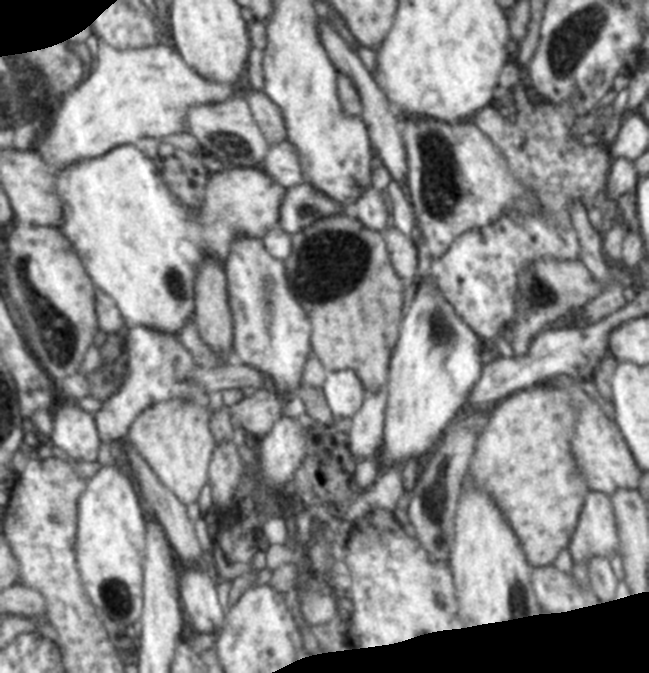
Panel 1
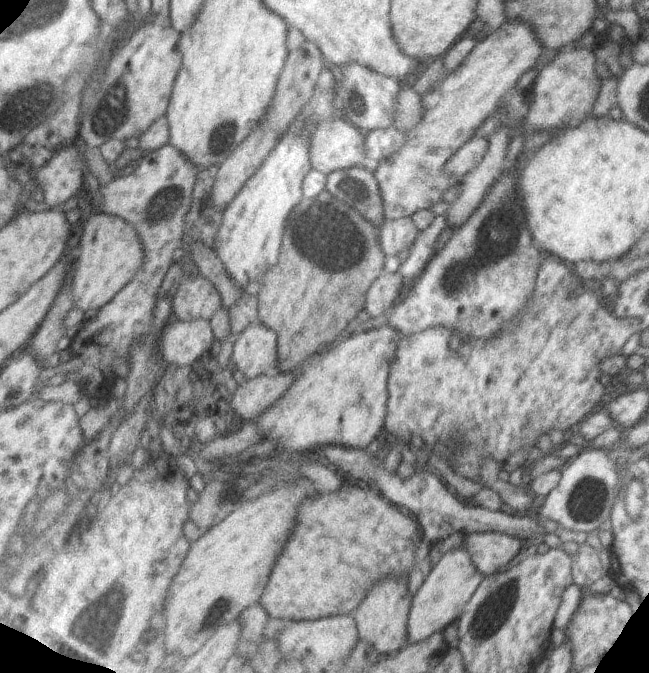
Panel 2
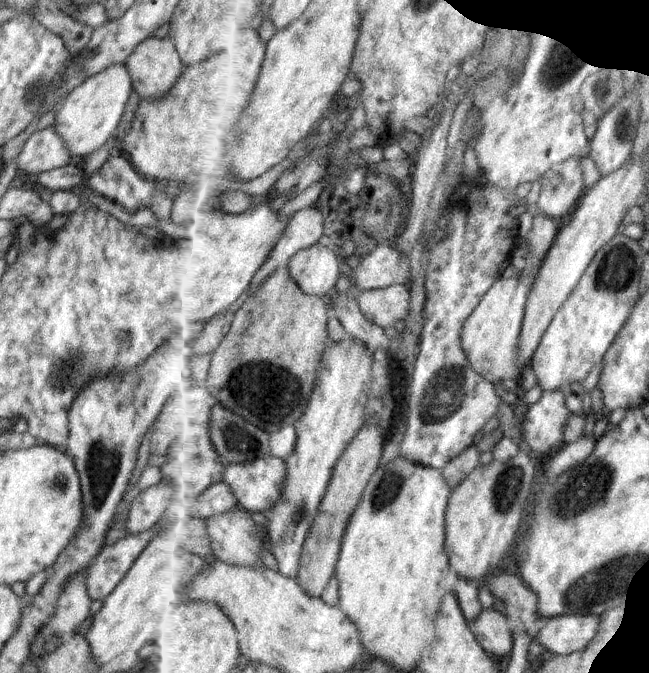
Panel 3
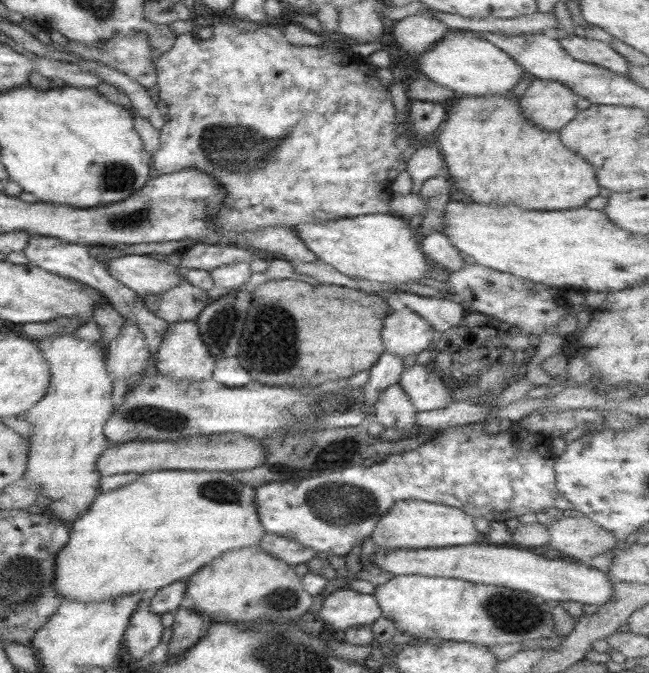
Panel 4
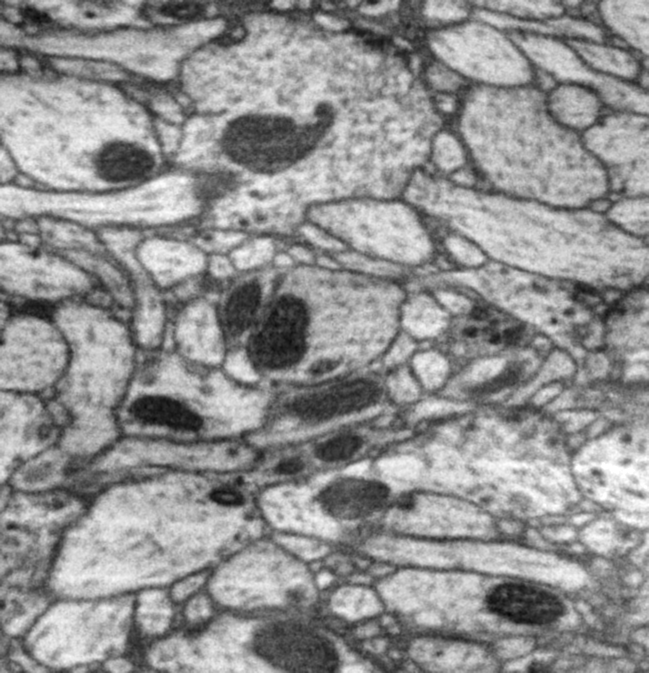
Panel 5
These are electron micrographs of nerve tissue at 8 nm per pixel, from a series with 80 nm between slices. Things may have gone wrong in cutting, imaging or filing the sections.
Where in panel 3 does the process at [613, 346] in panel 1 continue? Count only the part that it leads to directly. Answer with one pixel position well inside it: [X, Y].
[44, 151]

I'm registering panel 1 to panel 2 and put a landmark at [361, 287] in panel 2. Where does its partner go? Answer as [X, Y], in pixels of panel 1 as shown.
[386, 271]

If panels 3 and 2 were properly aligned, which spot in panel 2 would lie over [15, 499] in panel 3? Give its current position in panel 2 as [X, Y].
[604, 206]

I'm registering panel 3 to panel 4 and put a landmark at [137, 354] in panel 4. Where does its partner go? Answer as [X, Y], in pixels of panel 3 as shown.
[227, 522]

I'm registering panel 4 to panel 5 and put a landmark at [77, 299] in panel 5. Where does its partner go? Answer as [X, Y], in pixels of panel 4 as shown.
[56, 318]

